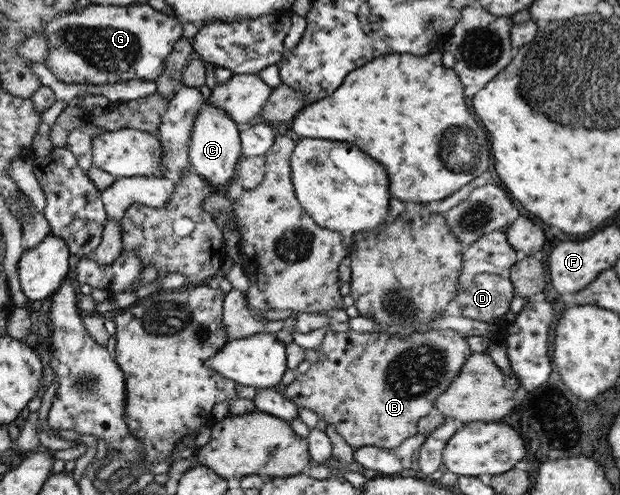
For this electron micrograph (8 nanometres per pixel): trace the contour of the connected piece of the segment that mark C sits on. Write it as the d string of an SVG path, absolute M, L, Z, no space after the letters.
M205 85L198 87L198 92L202 96L202 104L196 112L190 139L188 144L188 163L190 170L202 176L215 191L226 188L226 185L236 176L235 168L241 158L239 143L239 128L234 120L224 112L222 108L212 106L210 99L210 88Z

